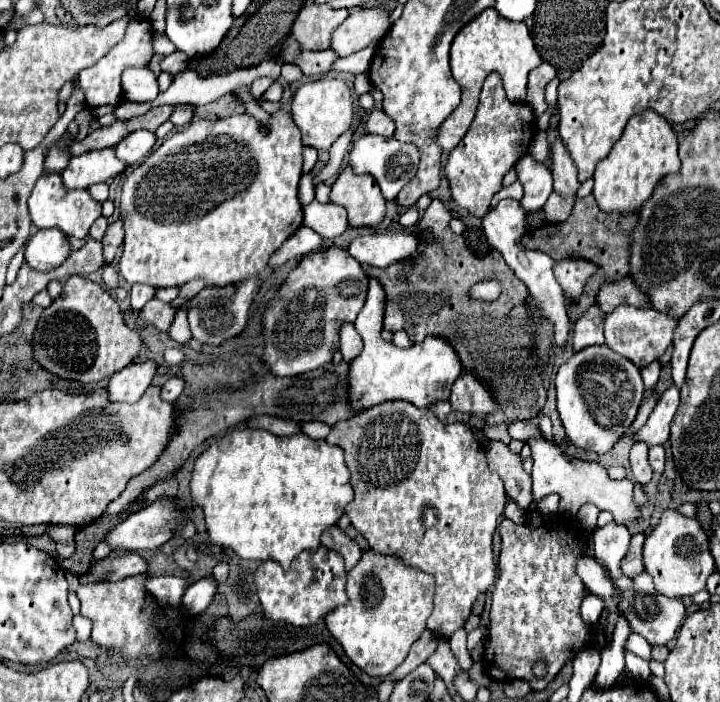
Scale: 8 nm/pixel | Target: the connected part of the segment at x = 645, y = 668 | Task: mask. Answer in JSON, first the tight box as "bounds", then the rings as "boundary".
{"bounds":[625,654,651,680],"boundary":[[[625,654],[625,662],[627,662],[627,670],[639,678],[639,680],[649,680],[651,676],[651,670],[649,667],[649,662],[635,656],[635,654]]]}

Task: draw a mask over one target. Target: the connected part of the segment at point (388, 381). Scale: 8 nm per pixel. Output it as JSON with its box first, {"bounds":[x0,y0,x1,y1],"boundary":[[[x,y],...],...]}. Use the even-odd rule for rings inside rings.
{"bounds":[349,278,461,412],"boundary":[[[371,278],[369,294],[363,310],[355,320],[355,328],[361,334],[365,348],[363,352],[349,364],[349,404],[357,412],[373,408],[381,402],[389,400],[407,400],[417,408],[425,408],[439,400],[447,400],[451,394],[453,382],[461,376],[461,364],[457,364],[457,356],[453,356],[453,348],[445,344],[445,340],[425,338],[421,344],[413,348],[397,348],[381,338],[383,327],[385,298],[381,284]]]}

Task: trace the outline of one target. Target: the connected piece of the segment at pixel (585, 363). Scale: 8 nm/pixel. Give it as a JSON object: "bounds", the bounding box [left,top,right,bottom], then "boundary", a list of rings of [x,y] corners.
{"bounds":[555,344,643,454],"boundary":[[[605,344],[589,346],[575,352],[557,370],[555,388],[557,410],[565,426],[567,438],[575,446],[597,454],[609,452],[617,444],[617,440],[627,434],[643,400],[641,370],[625,356],[609,350]]]}

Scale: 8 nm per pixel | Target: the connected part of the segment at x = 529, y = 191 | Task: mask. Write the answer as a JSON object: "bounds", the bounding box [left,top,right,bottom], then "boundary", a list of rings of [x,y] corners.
{"bounds":[517,154,553,212],"boundary":[[[525,154],[517,162],[517,178],[525,190],[523,198],[519,200],[521,208],[525,212],[535,212],[535,210],[543,208],[545,200],[553,192],[553,180],[551,180],[549,168],[545,168],[545,164],[533,160],[531,154]]]}

